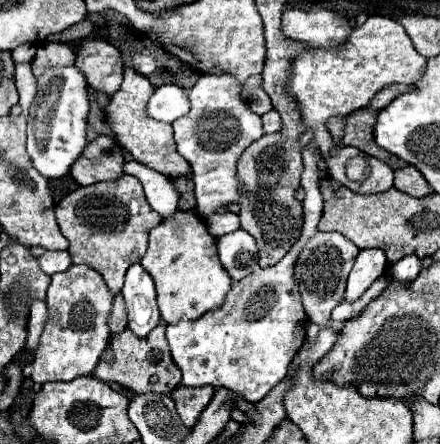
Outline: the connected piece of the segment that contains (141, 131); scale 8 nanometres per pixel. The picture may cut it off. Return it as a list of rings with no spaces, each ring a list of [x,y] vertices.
[[[125,68],[123,84],[117,90],[117,94],[111,98],[111,102],[105,110],[105,120],[111,126],[111,130],[115,132],[119,144],[125,150],[129,150],[137,162],[141,162],[169,178],[187,176],[191,172],[189,162],[185,162],[185,158],[181,158],[181,154],[177,154],[171,124],[157,122],[147,116],[147,100],[151,98],[151,94],[153,94],[153,86],[149,84],[149,80],[143,74],[135,72],[133,68]]]

